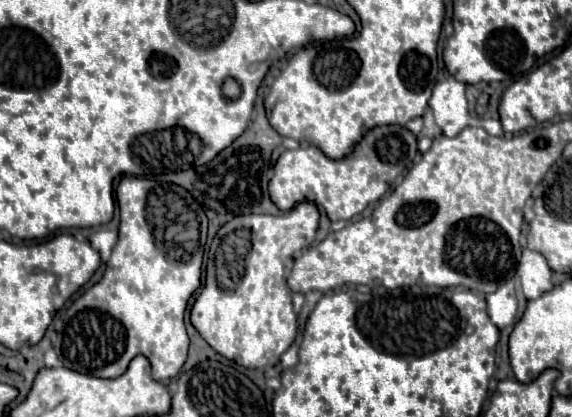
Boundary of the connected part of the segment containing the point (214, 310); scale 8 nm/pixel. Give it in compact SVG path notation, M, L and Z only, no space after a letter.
M300 202L292 210L280 210L280 214L236 216L218 230L212 252L220 290L208 290L206 280L192 306L192 326L218 354L244 368L278 364L298 332L287 278L294 260L314 242L320 215L315 203Z

